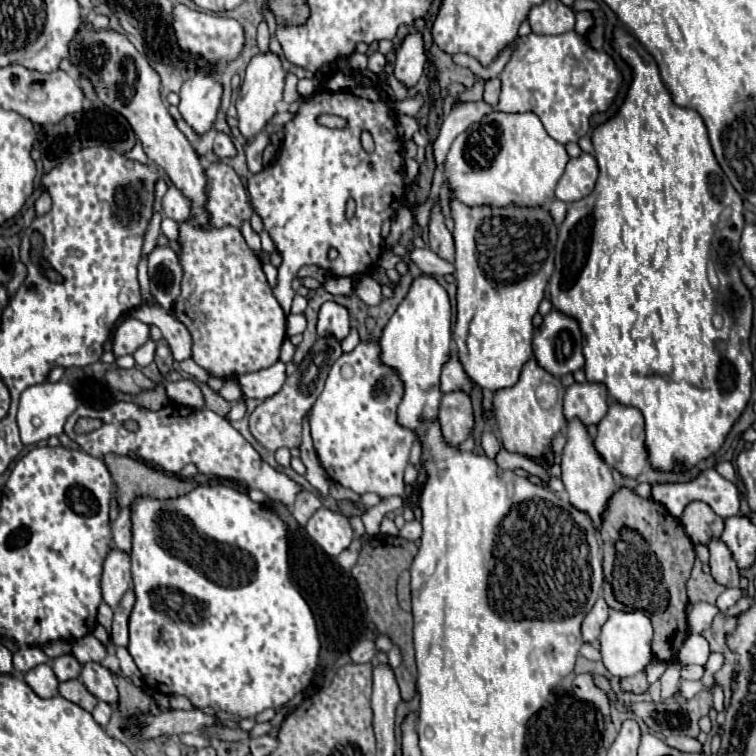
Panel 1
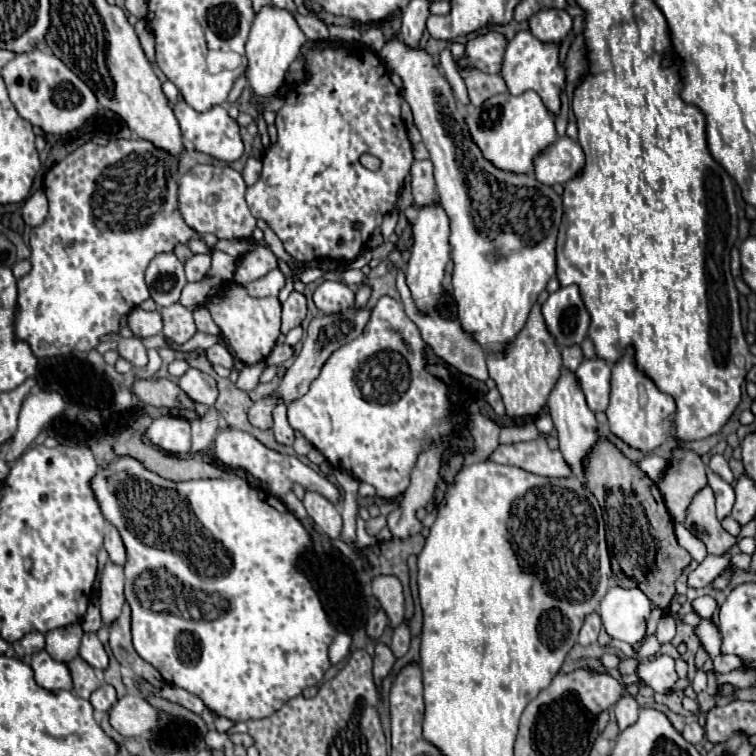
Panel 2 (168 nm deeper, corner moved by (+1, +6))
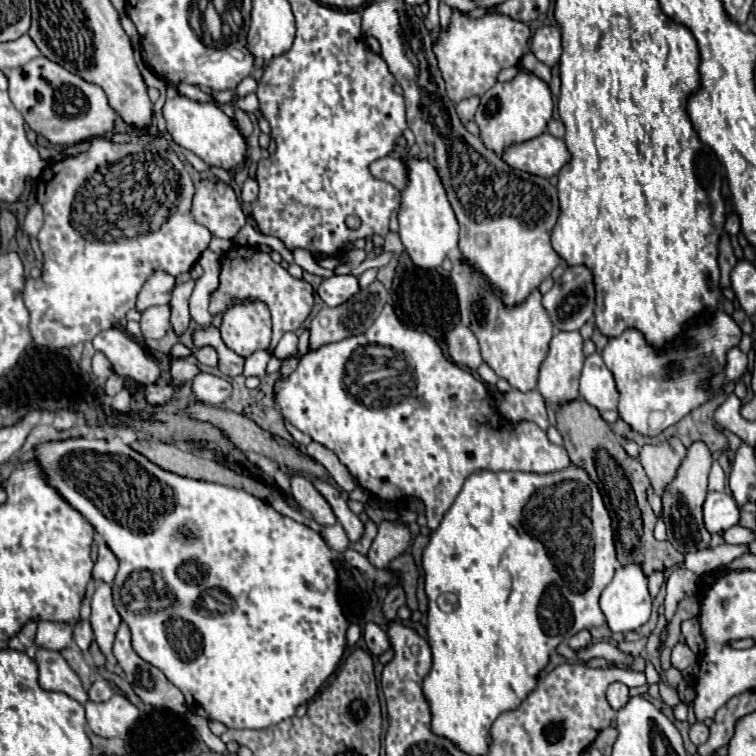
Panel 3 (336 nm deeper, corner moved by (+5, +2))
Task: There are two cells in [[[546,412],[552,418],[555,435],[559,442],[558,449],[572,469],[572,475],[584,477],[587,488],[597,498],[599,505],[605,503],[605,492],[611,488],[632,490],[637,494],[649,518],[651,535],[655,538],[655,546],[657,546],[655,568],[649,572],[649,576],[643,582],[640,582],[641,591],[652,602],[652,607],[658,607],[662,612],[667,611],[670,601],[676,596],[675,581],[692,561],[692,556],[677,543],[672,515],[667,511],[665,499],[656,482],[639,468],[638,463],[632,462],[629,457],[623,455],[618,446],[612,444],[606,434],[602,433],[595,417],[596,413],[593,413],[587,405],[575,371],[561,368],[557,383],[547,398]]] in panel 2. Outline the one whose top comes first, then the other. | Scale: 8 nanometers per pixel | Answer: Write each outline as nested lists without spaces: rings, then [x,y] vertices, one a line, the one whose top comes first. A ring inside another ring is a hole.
[[[561,368],[557,383],[547,398],[546,412],[549,413],[554,423],[555,435],[558,439],[558,449],[563,453],[566,462],[572,469],[572,475],[584,477],[582,459],[587,456],[602,433],[599,423],[596,420],[596,413],[593,413],[587,405],[585,395],[579,386],[575,371],[568,368]]]
[[[601,433],[599,440],[589,450],[587,456],[582,459],[582,468],[586,486],[597,498],[599,505],[605,503],[605,492],[616,487],[623,488],[623,490],[632,490],[637,494],[639,502],[643,504],[645,514],[647,514],[649,524],[651,524],[651,535],[655,538],[657,556],[655,556],[655,568],[649,572],[649,576],[643,582],[640,582],[641,591],[652,602],[652,607],[658,607],[662,612],[667,611],[670,601],[676,596],[675,581],[692,561],[692,556],[677,543],[674,521],[672,515],[667,511],[665,499],[661,495],[659,487],[657,487],[656,482],[647,476],[646,472],[639,468],[638,463],[632,462],[629,457],[623,455],[618,446],[608,440],[605,433]]]

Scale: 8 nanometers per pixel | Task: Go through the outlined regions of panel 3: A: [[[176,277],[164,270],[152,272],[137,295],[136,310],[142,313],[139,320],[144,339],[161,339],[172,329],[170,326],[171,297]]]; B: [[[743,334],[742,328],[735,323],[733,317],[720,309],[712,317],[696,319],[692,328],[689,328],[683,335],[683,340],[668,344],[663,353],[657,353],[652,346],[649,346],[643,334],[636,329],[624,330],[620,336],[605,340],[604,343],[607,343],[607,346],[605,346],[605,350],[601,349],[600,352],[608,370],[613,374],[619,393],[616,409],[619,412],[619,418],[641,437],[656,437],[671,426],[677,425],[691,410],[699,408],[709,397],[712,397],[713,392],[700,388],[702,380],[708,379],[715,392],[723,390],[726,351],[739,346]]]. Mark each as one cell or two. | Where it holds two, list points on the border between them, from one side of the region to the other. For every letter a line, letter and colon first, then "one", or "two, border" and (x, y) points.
A: two, border (169, 304), (151, 305), (142, 313)
B: one

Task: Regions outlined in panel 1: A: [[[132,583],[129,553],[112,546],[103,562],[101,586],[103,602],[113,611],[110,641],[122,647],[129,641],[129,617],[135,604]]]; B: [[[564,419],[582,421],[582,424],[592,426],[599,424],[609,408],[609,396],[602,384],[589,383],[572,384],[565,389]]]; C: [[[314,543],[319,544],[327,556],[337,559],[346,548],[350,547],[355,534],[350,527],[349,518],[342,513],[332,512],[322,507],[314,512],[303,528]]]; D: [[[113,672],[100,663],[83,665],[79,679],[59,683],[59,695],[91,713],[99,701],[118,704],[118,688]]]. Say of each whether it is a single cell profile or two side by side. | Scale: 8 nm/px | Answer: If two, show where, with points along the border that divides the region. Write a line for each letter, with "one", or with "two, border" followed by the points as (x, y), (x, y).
A: two, border (131, 585), (124, 592), (113, 611)
B: one
C: one
D: two, border (79, 679), (88, 690), (99, 700)

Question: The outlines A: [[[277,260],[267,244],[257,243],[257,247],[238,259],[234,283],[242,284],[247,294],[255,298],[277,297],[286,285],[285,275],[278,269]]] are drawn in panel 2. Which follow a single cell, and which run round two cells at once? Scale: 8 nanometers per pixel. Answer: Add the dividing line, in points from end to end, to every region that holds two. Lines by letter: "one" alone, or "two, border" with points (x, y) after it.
A: two, border (277, 269), (275, 268), (263, 277), (243, 285)

